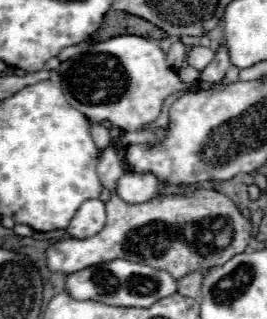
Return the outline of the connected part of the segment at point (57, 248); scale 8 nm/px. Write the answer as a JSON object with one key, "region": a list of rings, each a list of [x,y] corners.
{"region":[[[111,146],[103,150],[97,174],[103,186],[111,190],[105,228],[91,238],[65,238],[51,244],[47,248],[47,266],[55,272],[71,274],[107,260],[123,258],[171,272],[175,280],[181,280],[191,272],[201,272],[205,276],[211,268],[223,266],[235,254],[241,254],[249,244],[249,220],[221,192],[195,190],[185,196],[163,196],[153,202],[125,204],[115,196],[115,182],[123,176],[123,166],[119,154]]]}

